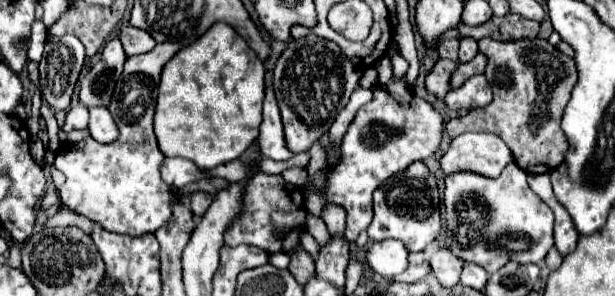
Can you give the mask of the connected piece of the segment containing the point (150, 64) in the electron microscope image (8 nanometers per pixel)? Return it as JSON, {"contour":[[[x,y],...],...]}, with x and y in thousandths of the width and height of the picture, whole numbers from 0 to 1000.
{"contour":[[[280,139],[257,145],[247,172],[205,199],[176,361],[195,443],[189,476],[159,483],[150,463],[137,463],[107,503],[98,503],[91,524],[88,564],[107,598],[107,618],[98,639],[98,679],[117,713],[159,747],[176,780],[208,794],[250,787],[280,726],[276,686],[286,679],[286,652],[260,598],[267,524],[260,517],[247,443],[247,389],[260,240],[293,159],[296,152]]]}

